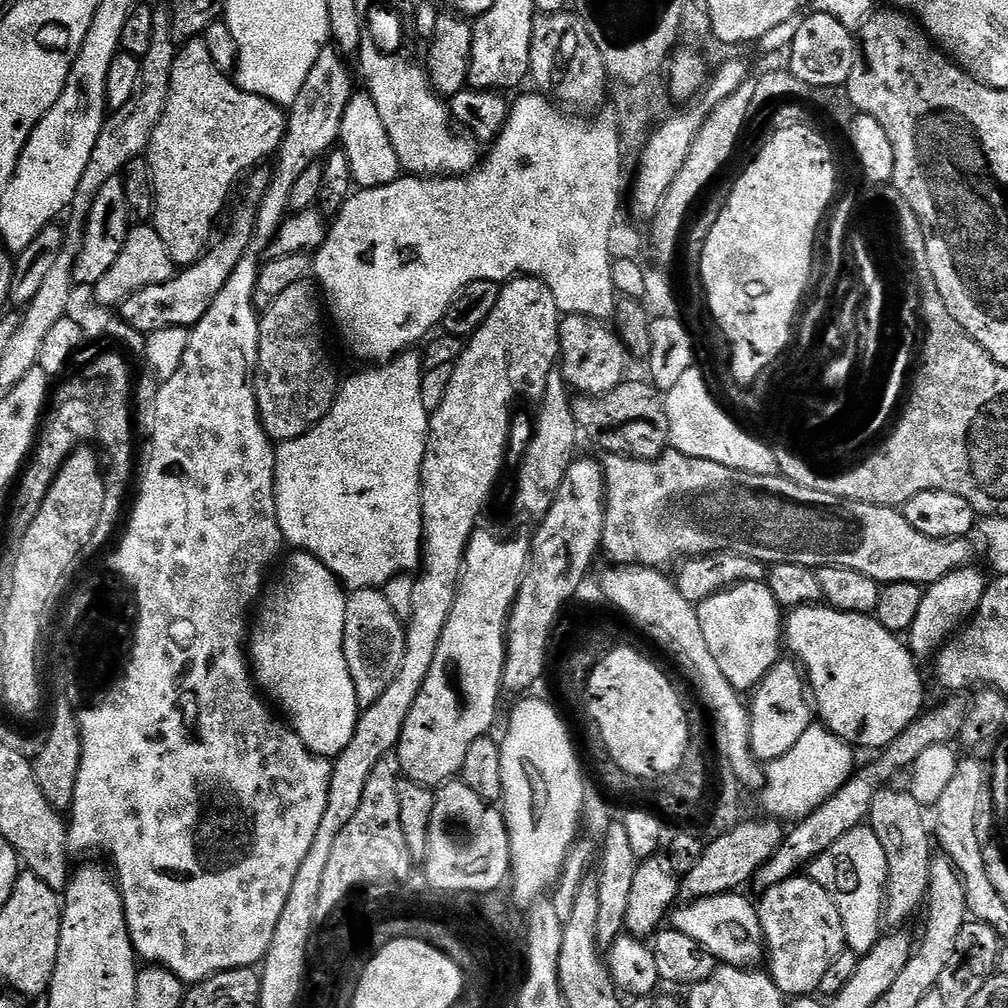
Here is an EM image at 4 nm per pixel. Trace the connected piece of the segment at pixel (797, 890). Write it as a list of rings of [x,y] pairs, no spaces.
[[[795,874],[762,893],[758,900],[760,930],[764,935],[766,971],[785,997],[811,996],[822,982],[830,962],[846,951],[838,908],[807,875]]]

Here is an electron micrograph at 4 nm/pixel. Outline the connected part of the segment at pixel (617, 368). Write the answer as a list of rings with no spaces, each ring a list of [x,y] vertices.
[[[565,315],[560,322],[560,354],[558,372],[564,375],[563,383],[580,396],[601,396],[624,383],[624,344],[611,327],[601,326],[587,316]]]

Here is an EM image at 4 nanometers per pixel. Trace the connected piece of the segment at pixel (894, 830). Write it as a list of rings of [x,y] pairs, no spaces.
[[[887,786],[876,793],[870,802],[867,823],[874,830],[882,850],[886,854],[888,887],[886,889],[886,920],[900,924],[925,903],[928,894],[928,875],[932,869],[933,853],[928,850],[930,828],[924,825],[925,809],[914,800],[908,790],[899,792],[895,786]]]

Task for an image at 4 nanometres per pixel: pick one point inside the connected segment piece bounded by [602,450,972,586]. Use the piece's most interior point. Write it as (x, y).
(657, 511)

